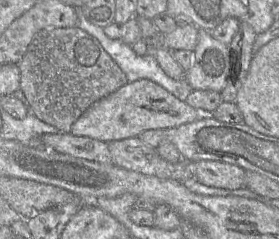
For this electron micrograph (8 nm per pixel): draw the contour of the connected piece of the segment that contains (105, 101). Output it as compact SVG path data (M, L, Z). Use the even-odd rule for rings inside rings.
M149 79L128 82L115 92L93 103L72 125L70 134L103 142L137 137L151 129L169 129L192 123L202 113L181 101Z

